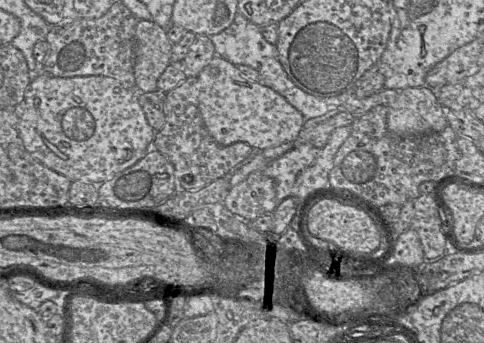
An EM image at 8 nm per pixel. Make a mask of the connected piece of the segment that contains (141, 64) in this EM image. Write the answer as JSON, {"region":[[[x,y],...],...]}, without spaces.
{"region":[[[139,20],[136,29],[136,58],[134,76],[136,90],[152,92],[157,82],[171,63],[173,45],[162,28],[152,20]]]}

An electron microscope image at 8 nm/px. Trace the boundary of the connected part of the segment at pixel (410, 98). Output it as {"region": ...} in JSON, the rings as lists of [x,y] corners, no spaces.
{"region":[[[426,85],[399,91],[397,99],[387,105],[387,127],[398,137],[428,135],[448,125],[445,108]]]}

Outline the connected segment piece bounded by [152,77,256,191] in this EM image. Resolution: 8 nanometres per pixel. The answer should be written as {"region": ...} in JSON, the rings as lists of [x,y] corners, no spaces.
{"region":[[[187,77],[180,85],[166,93],[165,125],[156,132],[153,147],[174,166],[178,190],[199,190],[232,172],[249,160],[256,150],[247,143],[220,145],[209,134],[199,109],[199,81]]]}

